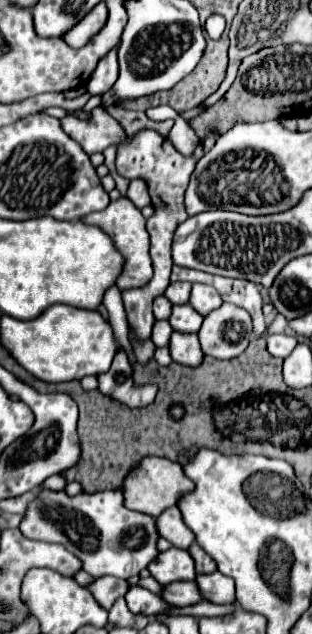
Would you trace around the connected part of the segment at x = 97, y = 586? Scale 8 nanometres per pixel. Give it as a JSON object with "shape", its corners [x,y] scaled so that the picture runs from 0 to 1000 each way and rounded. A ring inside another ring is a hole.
{"shape":[[[308,910],[288,923],[276,923],[276,929],[295,935],[295,942],[308,942],[308,948],[321,948],[333,961],[353,961],[378,942],[404,938],[410,920],[372,910]]]}

